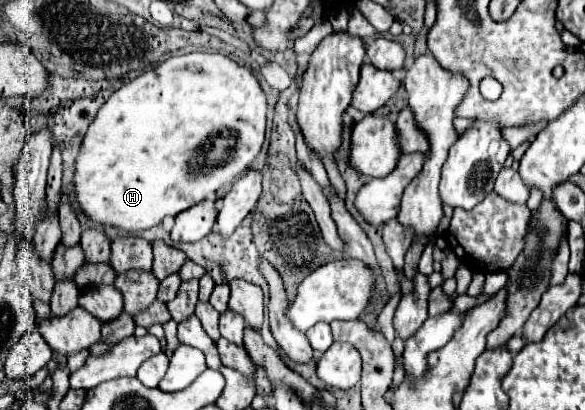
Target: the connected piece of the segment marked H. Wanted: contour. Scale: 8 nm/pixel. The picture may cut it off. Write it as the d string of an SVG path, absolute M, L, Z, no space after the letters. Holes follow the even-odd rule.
M192 52L164 60L118 88L90 124L76 158L74 176L74 190L82 210L98 224L110 224L138 234L140 230L160 224L164 216L176 216L200 200L214 196L220 186L228 180L236 180L236 176L248 170L260 152L266 134L266 106L264 90L254 72L228 56ZM224 130L236 136L236 146L228 164L212 166L210 170L200 166L198 154L204 150L204 144Z

